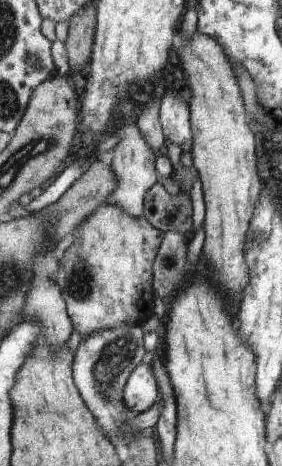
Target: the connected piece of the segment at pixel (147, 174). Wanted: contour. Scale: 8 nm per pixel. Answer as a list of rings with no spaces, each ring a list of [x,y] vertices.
[[[126,120],[124,126],[117,130],[116,134],[120,137],[120,142],[114,146],[108,158],[110,159],[112,170],[116,174],[118,186],[116,186],[113,194],[108,197],[107,203],[120,206],[128,214],[142,218],[142,216],[145,216],[146,193],[159,182],[157,170],[158,154],[146,142],[146,138],[144,138],[137,121]]]

